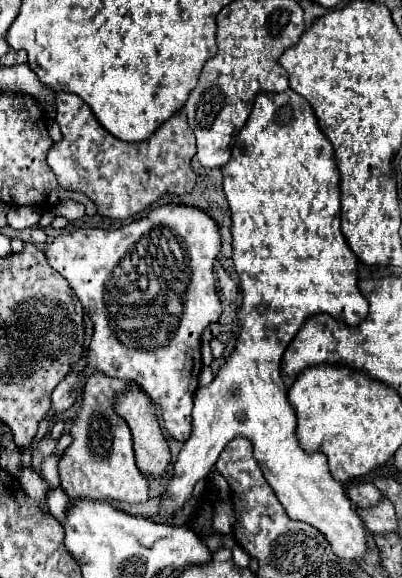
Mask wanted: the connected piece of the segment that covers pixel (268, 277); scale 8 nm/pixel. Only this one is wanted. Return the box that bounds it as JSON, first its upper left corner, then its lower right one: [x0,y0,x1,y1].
[157,89,367,559]

